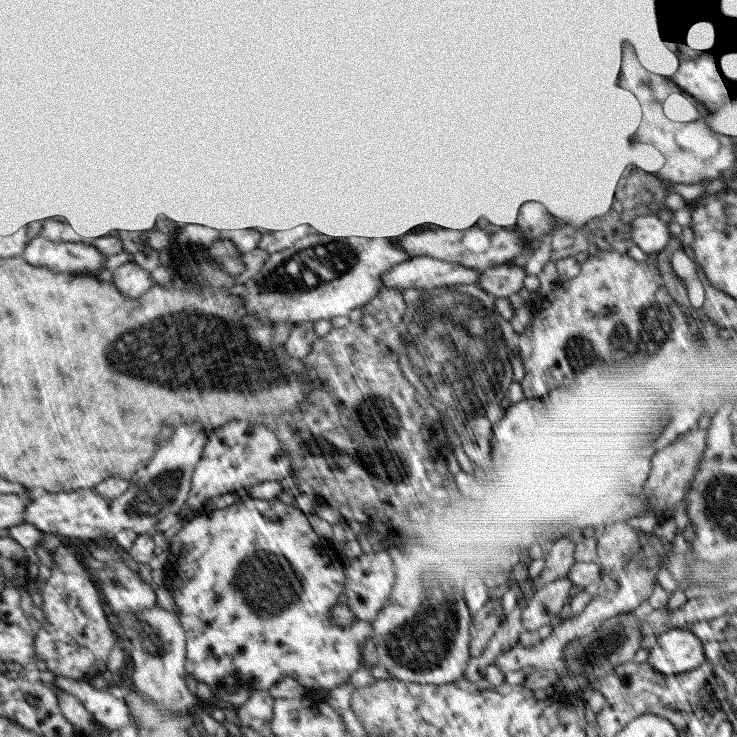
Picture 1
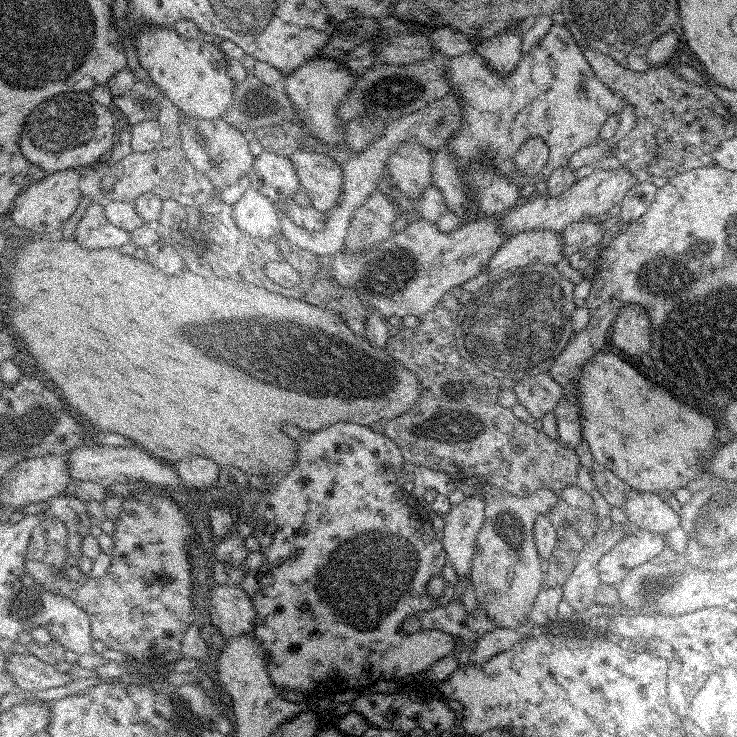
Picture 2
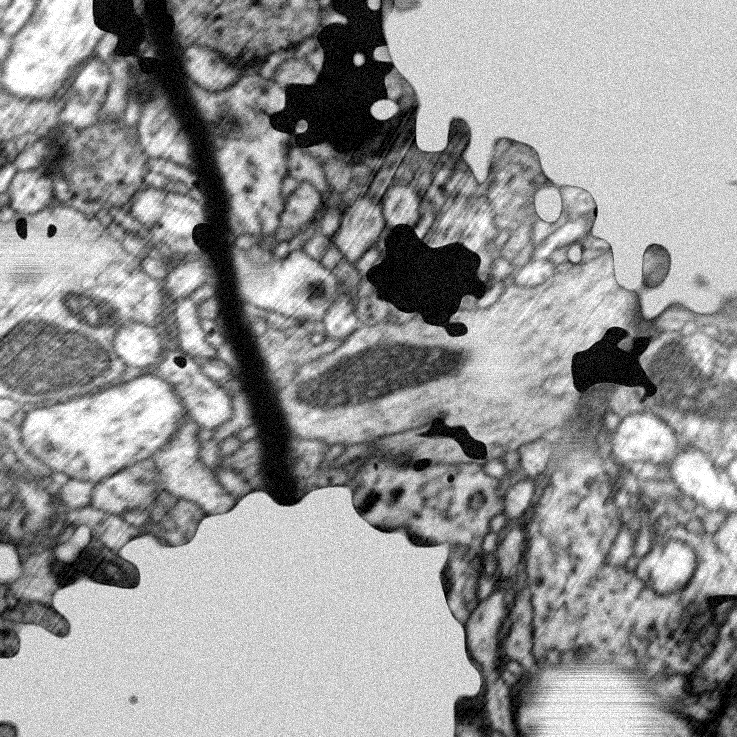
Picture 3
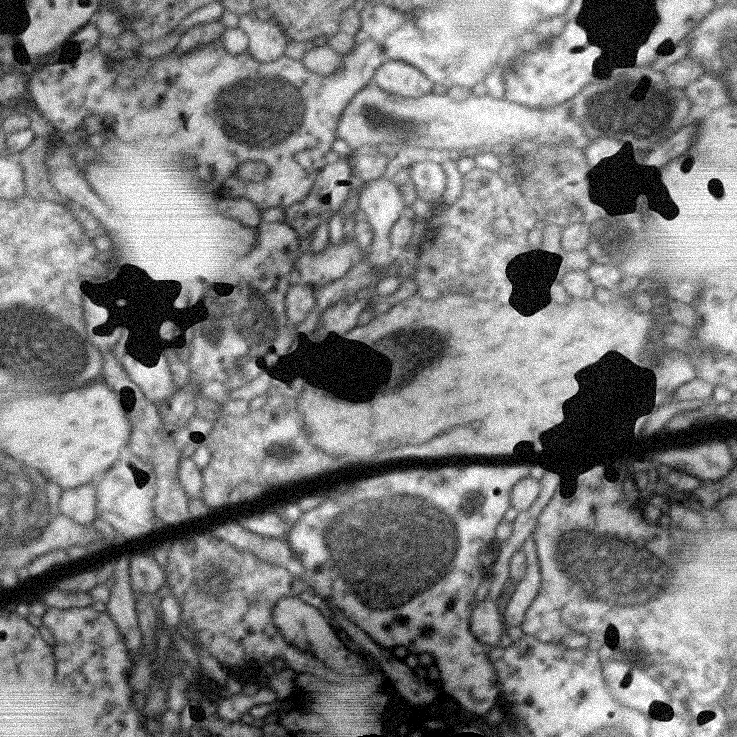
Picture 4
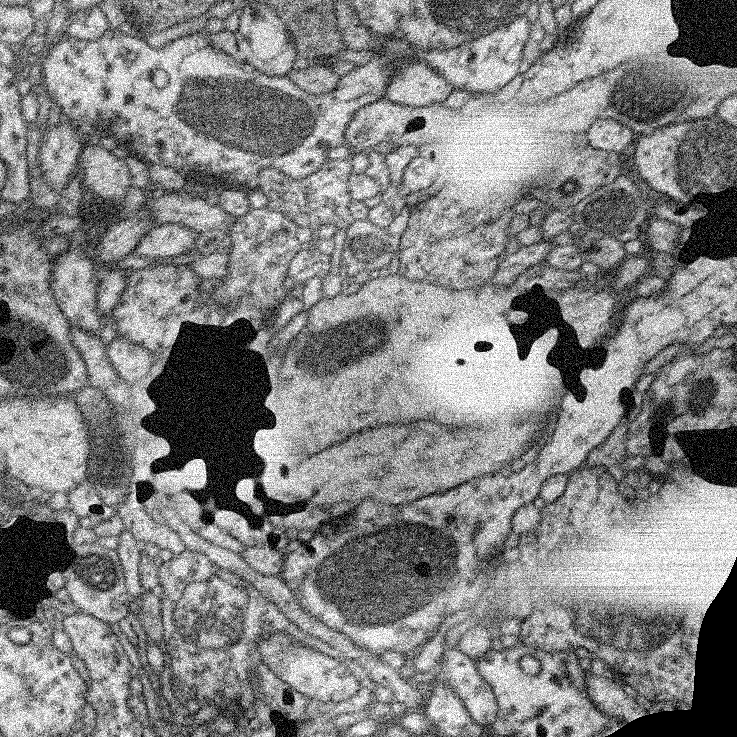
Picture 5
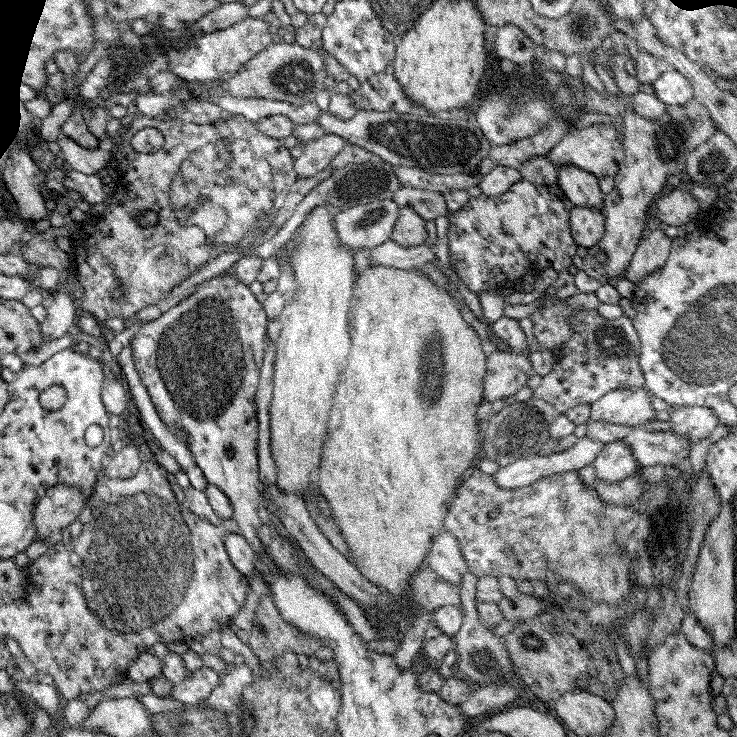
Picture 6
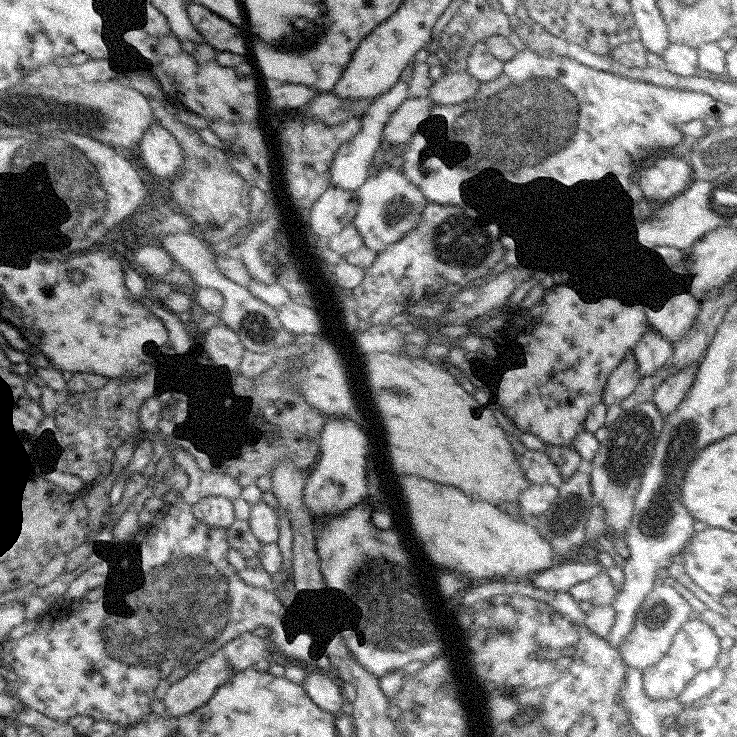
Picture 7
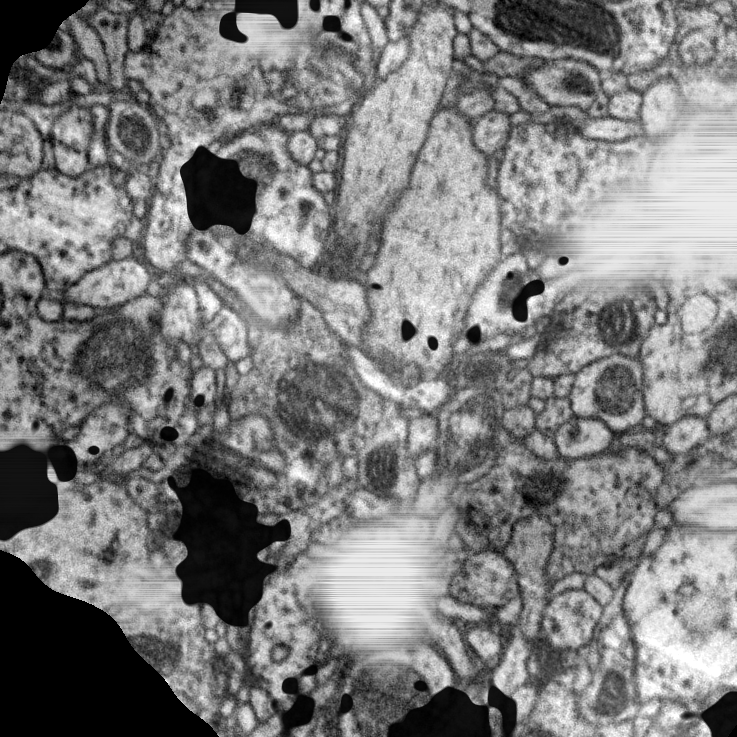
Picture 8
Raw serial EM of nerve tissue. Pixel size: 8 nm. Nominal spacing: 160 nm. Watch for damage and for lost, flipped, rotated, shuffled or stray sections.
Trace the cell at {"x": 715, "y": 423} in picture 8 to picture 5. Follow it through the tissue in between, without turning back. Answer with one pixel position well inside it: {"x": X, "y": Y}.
{"x": 316, "y": 79}

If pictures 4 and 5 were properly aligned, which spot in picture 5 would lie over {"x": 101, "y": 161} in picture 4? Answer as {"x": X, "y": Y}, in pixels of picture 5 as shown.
{"x": 102, "y": 157}

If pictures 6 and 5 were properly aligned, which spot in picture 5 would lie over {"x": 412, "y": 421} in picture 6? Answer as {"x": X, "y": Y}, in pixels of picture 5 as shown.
{"x": 375, "y": 348}

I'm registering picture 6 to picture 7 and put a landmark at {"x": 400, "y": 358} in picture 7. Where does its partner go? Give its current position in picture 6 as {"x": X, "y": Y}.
{"x": 478, "y": 372}

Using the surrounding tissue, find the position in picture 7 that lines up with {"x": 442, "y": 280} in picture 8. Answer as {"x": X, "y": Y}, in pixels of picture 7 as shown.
{"x": 395, "y": 406}

